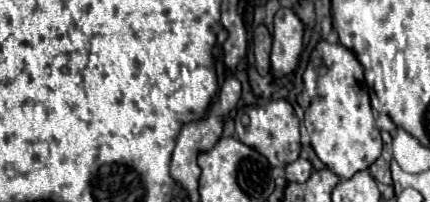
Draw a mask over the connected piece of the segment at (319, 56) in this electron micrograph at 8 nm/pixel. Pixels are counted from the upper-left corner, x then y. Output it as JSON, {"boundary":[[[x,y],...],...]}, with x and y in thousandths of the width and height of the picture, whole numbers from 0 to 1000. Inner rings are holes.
{"boundary":[[[765,208],[737,218],[705,366],[705,545],[705,604],[733,762],[788,881],[807,891],[840,842],[858,842],[858,822],[886,772],[891,703],[872,634],[844,337],[816,248]]]}

